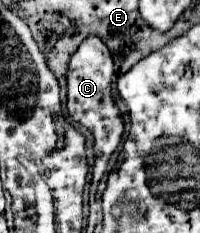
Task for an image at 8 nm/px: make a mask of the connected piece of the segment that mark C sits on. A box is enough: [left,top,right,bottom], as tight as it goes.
[67,36,123,188]

